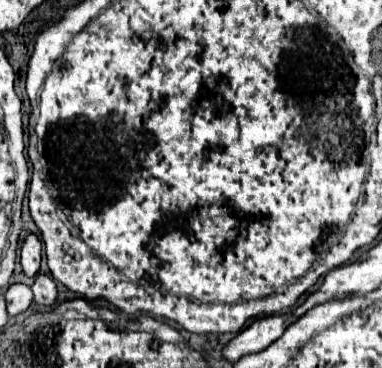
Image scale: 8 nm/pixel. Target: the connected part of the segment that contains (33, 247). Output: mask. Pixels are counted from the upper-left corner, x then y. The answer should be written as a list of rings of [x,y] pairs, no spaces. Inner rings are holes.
[[[30,234],[24,242],[22,242],[22,256],[20,256],[20,264],[22,264],[22,272],[32,278],[38,274],[40,270],[40,250],[42,250],[42,244],[40,240]]]

